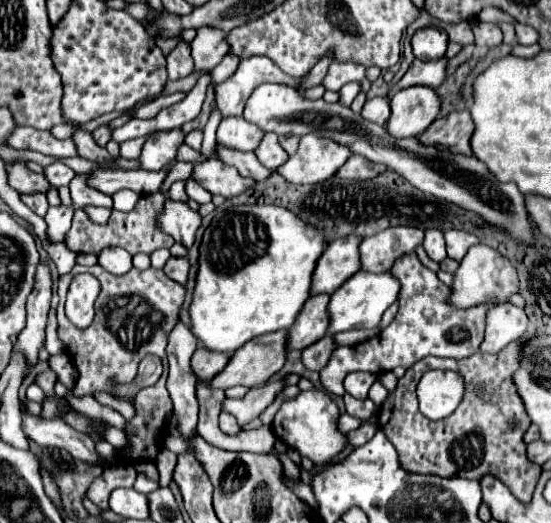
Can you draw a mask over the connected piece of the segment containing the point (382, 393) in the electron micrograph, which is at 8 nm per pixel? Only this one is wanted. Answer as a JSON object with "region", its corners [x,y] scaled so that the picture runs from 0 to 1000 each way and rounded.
{"region":[[[681,728],[677,740],[673,740],[673,748],[670,748],[670,763],[673,763],[681,774],[691,774],[702,755],[706,755],[706,748],[695,740],[695,732],[691,732],[691,728]]]}

